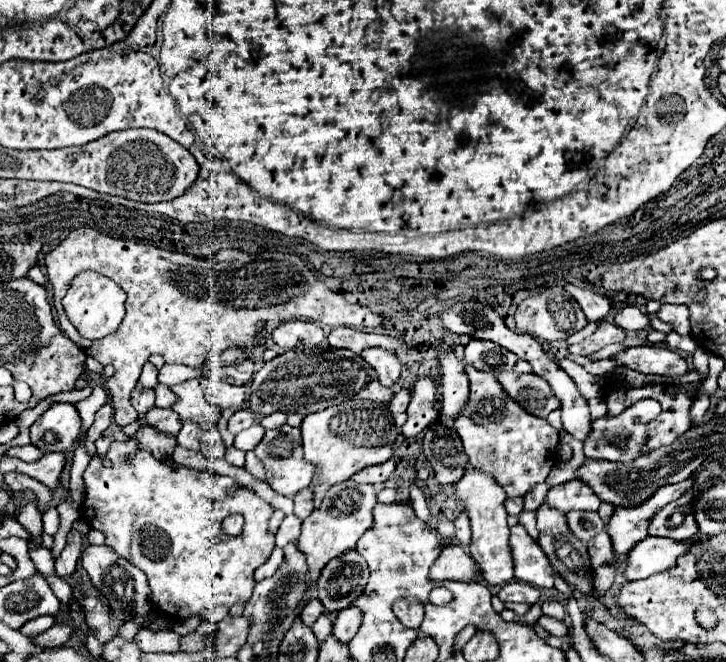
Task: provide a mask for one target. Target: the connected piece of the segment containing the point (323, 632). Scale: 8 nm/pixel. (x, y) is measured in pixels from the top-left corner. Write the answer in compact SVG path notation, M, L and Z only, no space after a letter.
M322 613L322 615L314 621L312 631L314 631L314 635L318 637L318 641L324 641L324 639L332 633L332 619L330 619L330 615L328 615L328 613Z

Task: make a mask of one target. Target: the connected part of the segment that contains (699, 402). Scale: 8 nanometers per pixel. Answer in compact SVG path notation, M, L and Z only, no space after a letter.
M698 397L698 399L692 403L692 411L690 411L692 425L698 425L698 421L704 417L704 413L708 411L708 407L710 407L710 399L708 399L708 397Z

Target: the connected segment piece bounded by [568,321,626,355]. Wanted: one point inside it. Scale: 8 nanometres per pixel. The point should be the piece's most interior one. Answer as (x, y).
(607, 333)

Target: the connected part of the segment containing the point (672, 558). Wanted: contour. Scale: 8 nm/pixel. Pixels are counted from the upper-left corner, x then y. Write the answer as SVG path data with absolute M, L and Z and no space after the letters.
M698 535L688 543L676 543L666 537L646 537L628 553L626 577L628 581L638 581L654 573L668 571L668 567L676 565L678 557L686 555L686 551L690 551L696 543L704 543L708 539L708 535Z

